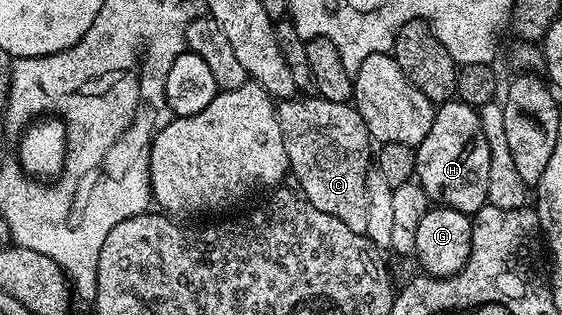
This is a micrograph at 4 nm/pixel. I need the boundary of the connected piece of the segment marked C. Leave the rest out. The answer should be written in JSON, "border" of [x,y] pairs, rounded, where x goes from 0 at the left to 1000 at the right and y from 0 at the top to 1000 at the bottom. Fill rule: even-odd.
{"border":[[[528,302],[493,330],[491,375],[509,454],[512,533],[543,632],[566,670],[609,695],[623,733],[649,743],[651,568],[665,511],[665,451],[632,330],[587,327],[568,302]]]}

